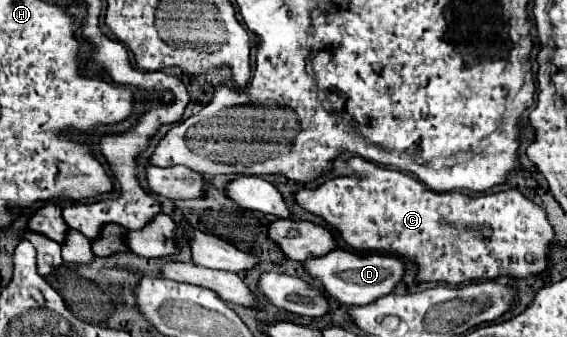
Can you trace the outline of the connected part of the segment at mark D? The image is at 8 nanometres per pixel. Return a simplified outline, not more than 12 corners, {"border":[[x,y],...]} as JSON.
{"border":[[331,251],[303,261],[325,293],[367,305],[405,273],[397,255]]}

